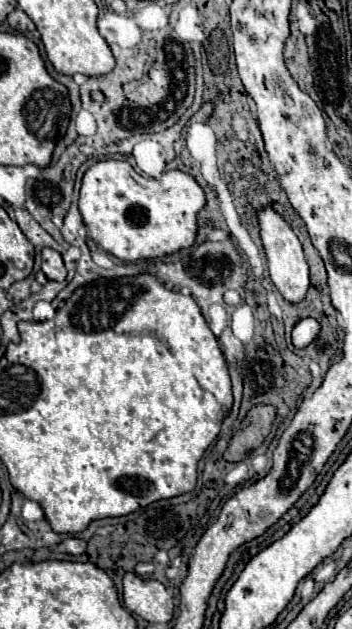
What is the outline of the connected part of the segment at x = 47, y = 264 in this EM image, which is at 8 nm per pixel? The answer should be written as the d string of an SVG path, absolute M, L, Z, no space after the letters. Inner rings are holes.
M43 249L41 257L43 257L41 269L43 269L43 273L47 275L47 279L53 279L53 281L65 281L67 269L65 269L65 265L63 265L61 255L59 255L57 251L53 251L53 249Z

